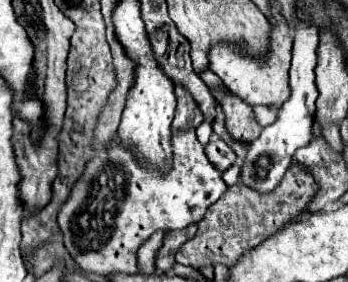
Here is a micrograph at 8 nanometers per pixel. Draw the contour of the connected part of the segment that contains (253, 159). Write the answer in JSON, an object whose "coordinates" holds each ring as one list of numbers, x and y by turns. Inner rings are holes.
{"coordinates":[[305,21,295,29,293,39,293,59,289,69,289,87,291,95,289,99,277,109,275,123,263,127,261,135,249,145,245,165,241,167,241,177,245,185,269,193,285,171,291,165,291,157,299,147,305,147,313,139,313,119,315,119,315,101,317,101,317,85,315,85,315,65,317,65,317,47,319,47,319,31,313,25,307,25]]}

